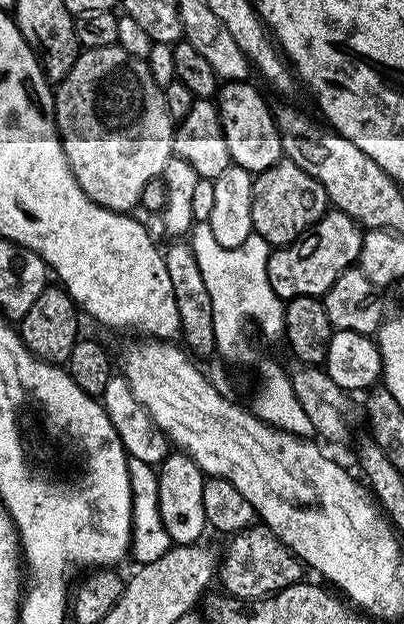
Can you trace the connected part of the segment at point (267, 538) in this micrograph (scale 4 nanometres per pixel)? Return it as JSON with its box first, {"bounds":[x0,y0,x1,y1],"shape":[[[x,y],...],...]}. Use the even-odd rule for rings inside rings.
{"bounds":[220,524,303,600],"shape":[[[255,524],[250,529],[233,535],[227,542],[230,543],[227,544],[226,551],[221,551],[220,554],[220,582],[222,578],[222,586],[226,589],[223,591],[229,597],[243,600],[248,598],[267,598],[269,594],[275,594],[292,584],[303,581],[303,563],[299,562],[291,550],[271,530],[266,529],[265,525]]]}

